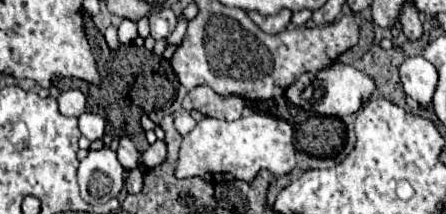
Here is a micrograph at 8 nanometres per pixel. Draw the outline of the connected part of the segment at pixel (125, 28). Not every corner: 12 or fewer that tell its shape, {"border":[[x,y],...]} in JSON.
{"border":[[123,20],[119,26],[121,44],[137,38],[137,24]]}

